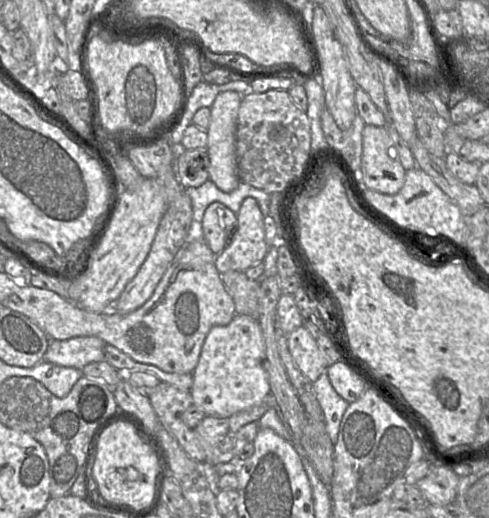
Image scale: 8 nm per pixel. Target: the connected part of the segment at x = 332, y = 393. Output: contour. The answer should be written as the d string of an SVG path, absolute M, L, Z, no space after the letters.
M327 370L312 383L317 401L322 410L326 431L333 444L336 443L342 417L349 403L332 387Z

